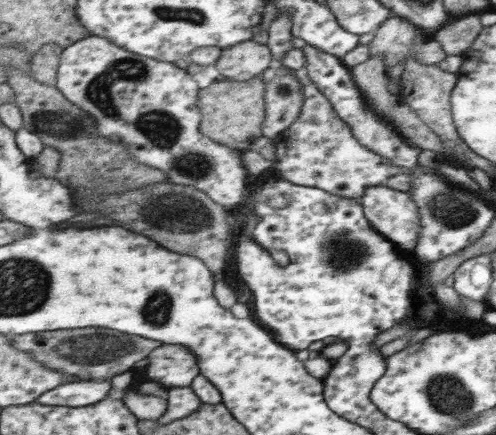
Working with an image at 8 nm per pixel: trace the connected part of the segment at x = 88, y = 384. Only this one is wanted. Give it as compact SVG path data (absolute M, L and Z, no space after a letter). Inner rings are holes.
M106 380L76 381L62 384L54 392L46 392L38 404L50 406L70 406L70 408L88 407L105 400L112 395L112 384Z

